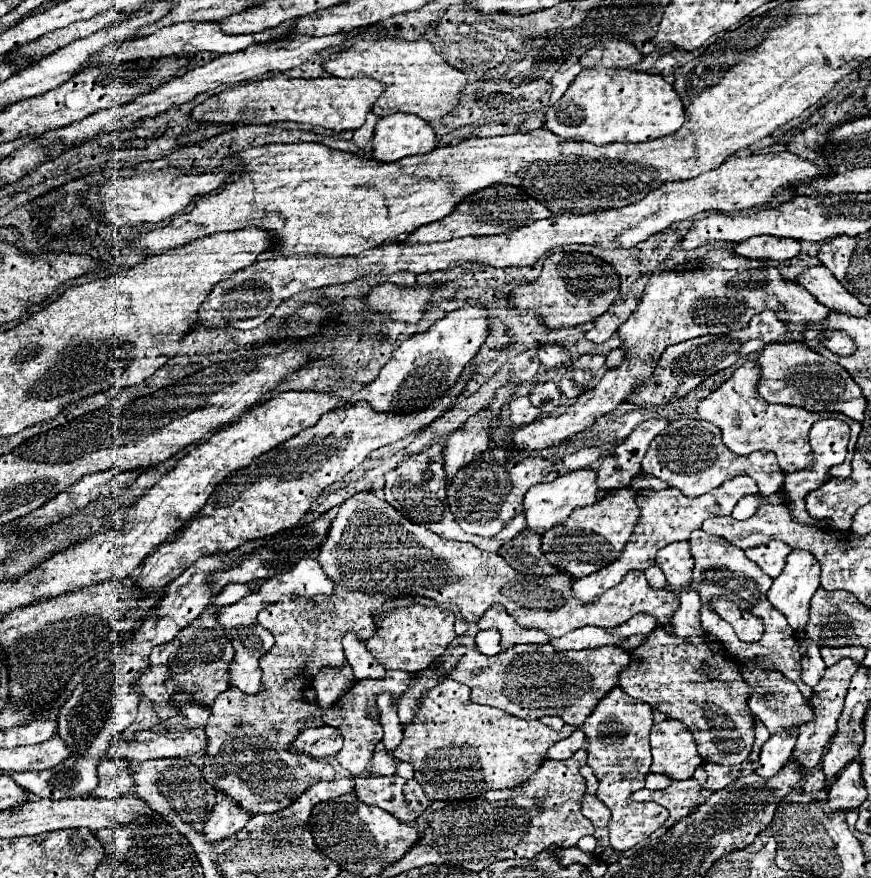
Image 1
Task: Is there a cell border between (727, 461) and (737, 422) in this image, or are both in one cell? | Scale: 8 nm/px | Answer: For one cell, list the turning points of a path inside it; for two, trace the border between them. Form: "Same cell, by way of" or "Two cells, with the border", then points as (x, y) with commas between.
Two cells, with the border (699, 418), (712, 425), (716, 425), (721, 431), (724, 445), (730, 451), (736, 453), (736, 455), (750, 455), (750, 453), (756, 451), (771, 452)

